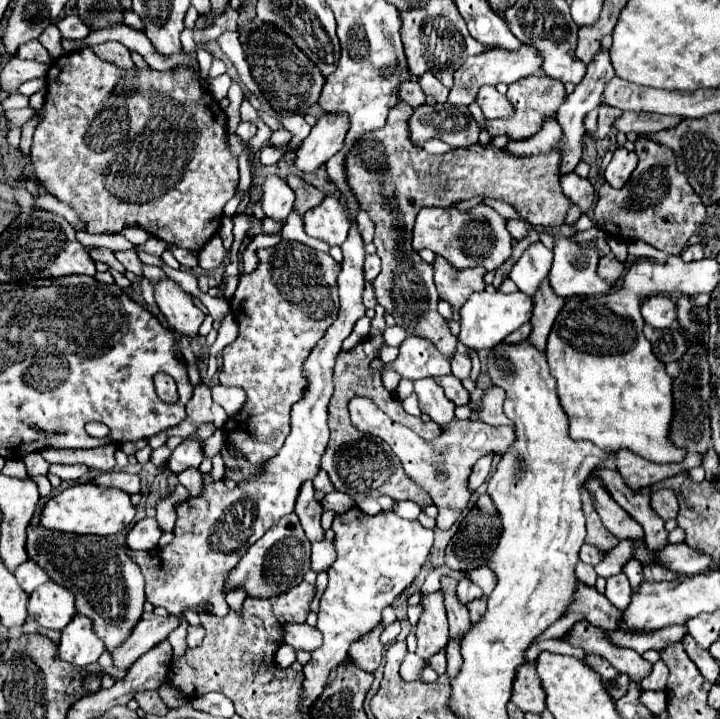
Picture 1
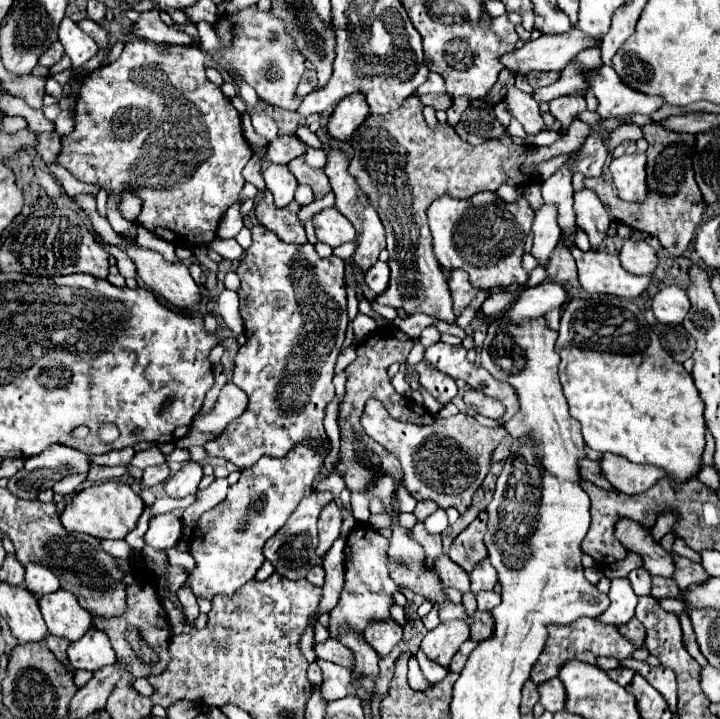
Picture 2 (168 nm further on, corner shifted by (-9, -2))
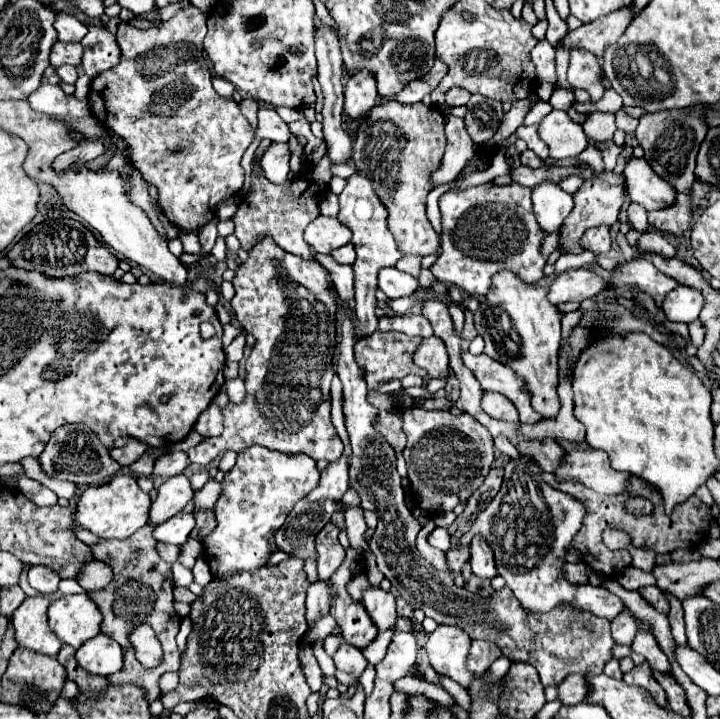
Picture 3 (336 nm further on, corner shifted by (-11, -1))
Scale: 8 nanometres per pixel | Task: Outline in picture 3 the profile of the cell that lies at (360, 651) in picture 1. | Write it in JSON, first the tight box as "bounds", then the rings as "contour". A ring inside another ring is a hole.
{"bounds":[363,586,397,632],"contour":[[[369,586],[363,592],[363,604],[365,604],[371,620],[379,628],[379,632],[395,626],[397,612],[395,612],[395,596],[391,592],[387,592],[379,586]]]}

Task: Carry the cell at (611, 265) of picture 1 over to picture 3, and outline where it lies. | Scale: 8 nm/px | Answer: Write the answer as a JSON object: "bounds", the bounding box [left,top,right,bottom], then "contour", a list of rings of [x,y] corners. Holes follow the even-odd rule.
{"bounds":[637,230,677,258],"contour":[[[649,230],[639,238],[637,252],[657,252],[657,254],[663,254],[663,256],[671,258],[671,256],[677,254],[677,248],[663,232]]]}

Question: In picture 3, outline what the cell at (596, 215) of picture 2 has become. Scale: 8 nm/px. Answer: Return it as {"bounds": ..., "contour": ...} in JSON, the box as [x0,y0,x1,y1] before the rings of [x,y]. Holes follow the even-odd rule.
{"bounds":[581,226,611,254],"contour":[[[597,226],[591,230],[585,230],[581,238],[583,250],[589,250],[593,254],[607,254],[611,250],[611,234],[609,226]]]}

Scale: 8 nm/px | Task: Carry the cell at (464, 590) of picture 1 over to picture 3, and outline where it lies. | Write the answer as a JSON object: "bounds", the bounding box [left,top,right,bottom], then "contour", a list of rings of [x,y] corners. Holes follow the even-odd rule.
{"bounds":[471,536,497,578],"contour":[[[475,536],[471,540],[471,568],[473,568],[473,574],[479,576],[479,578],[495,578],[497,576],[497,568],[495,568],[495,558],[493,558],[493,550],[491,546],[487,546],[487,542],[483,542],[483,538]]]}

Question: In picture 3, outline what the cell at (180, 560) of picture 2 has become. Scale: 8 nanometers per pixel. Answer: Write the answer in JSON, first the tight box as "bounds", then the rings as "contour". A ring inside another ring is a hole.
{"bounds":[192,556,213,586],"contour":[[[205,556],[197,558],[192,571],[194,582],[201,586],[206,586],[213,579],[213,574],[209,570],[209,564],[207,564]]]}

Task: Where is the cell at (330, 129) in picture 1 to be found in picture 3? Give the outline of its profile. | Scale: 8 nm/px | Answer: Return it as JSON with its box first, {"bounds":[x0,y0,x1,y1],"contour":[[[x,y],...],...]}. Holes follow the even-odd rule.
{"bounds":[345,70,377,118],"contour":[[[359,70],[345,84],[345,112],[349,118],[365,116],[377,102],[377,84],[375,76],[369,70]]]}

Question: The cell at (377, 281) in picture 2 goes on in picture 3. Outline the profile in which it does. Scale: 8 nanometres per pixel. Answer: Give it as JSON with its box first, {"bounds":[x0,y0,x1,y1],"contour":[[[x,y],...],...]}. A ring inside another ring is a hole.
{"bounds":[377,268,419,298],"contour":[[[381,268],[377,276],[379,288],[385,292],[387,298],[401,298],[401,296],[411,296],[419,284],[411,274],[399,272],[397,268]]]}

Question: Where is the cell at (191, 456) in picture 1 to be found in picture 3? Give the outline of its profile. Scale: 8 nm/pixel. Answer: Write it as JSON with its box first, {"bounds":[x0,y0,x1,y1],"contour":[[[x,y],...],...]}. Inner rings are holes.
{"bounds":[149,474,193,526],"contour":[[[183,474],[173,476],[167,482],[163,482],[157,492],[159,496],[151,504],[151,510],[149,510],[149,522],[153,526],[159,526],[167,522],[169,518],[173,518],[175,514],[183,512],[185,506],[193,500],[193,488],[189,484],[189,478]]]}

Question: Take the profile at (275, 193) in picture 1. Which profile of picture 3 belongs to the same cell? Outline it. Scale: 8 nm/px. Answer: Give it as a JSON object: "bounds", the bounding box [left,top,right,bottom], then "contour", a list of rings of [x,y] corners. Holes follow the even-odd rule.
{"bounds":[261,142,289,184],"contour":[[[273,142],[261,158],[261,168],[267,180],[273,184],[283,184],[289,174],[289,146]]]}

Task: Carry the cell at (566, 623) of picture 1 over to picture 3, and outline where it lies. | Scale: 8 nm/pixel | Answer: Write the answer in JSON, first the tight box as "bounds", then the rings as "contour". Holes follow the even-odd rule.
{"bounds":[611,612,637,646],"contour":[[[623,612],[619,614],[613,622],[611,622],[611,634],[615,638],[615,644],[625,644],[625,646],[631,646],[635,634],[637,634],[637,626],[635,626],[635,620],[631,618],[631,614]]]}

